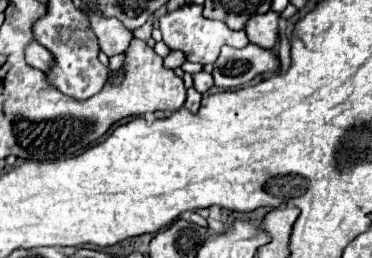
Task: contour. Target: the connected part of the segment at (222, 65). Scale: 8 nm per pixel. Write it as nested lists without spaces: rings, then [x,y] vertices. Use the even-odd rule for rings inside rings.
[[[247,44],[245,48],[223,46],[213,64],[213,80],[219,88],[239,88],[257,74],[275,72],[277,66],[279,60],[271,50],[261,50],[253,44]]]

